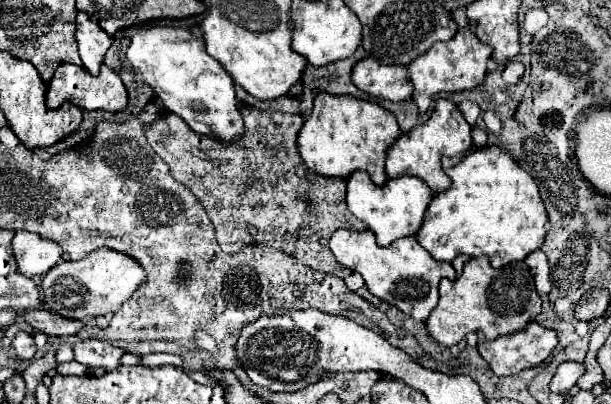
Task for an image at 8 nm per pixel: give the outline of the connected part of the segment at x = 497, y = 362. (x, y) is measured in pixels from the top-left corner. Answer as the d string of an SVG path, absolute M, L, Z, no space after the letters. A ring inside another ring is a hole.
M537 322L527 324L527 328L513 332L511 336L501 336L501 338L495 338L495 340L483 340L483 332L477 332L477 336L479 337L477 350L487 360L487 364L491 366L491 370L497 376L513 376L513 374L519 374L525 368L535 368L557 346L557 332L551 330L551 328L543 328Z

